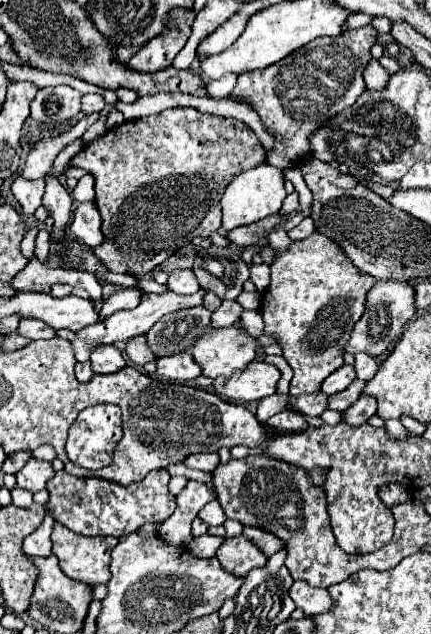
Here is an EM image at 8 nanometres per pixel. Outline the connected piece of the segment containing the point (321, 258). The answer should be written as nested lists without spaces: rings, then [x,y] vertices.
[[[318,232],[306,240],[292,242],[288,250],[276,252],[270,270],[272,282],[262,294],[260,306],[264,334],[278,340],[286,362],[294,370],[290,394],[320,392],[322,382],[344,364],[344,346],[362,316],[366,290],[370,290],[376,278],[358,270],[334,242]]]

